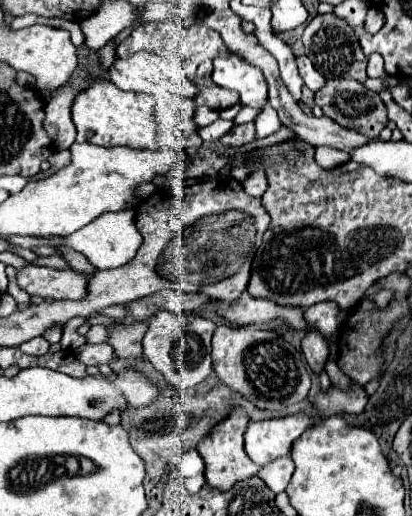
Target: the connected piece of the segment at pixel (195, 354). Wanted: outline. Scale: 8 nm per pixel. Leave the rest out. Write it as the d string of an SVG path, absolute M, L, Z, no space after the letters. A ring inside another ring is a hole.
M160 311L150 319L148 331L142 339L144 357L154 365L164 379L178 389L188 389L204 381L212 373L210 341L216 325L204 317L178 317L170 311Z

